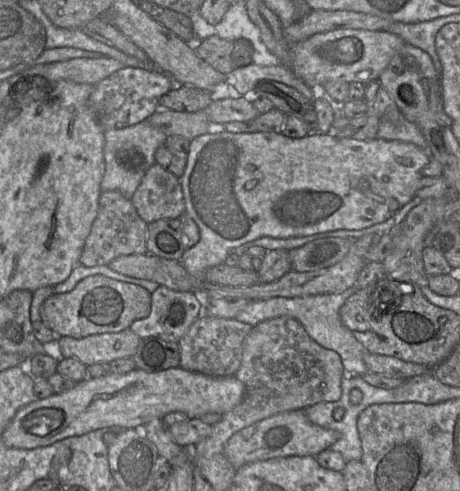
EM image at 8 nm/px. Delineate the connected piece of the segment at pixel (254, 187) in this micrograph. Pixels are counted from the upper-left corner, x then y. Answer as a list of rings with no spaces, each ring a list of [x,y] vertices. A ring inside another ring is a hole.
[[[213,126],[212,131],[190,140],[186,168],[180,177],[185,213],[196,222],[200,231],[198,243],[186,249],[180,262],[190,275],[197,280],[205,280],[207,270],[213,266],[224,264],[228,255],[231,254],[231,250],[261,237],[302,237],[335,230],[360,230],[380,224],[393,216],[415,197],[417,183],[422,177],[421,170],[428,162],[429,156],[421,148],[412,143],[402,141],[390,141],[380,138],[369,140],[339,138],[330,133],[320,133],[316,130],[303,138],[290,138],[282,132],[230,133],[222,128],[214,128]]]

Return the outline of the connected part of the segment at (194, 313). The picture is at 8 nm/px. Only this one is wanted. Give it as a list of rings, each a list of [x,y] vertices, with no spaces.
[[[162,285],[151,293],[151,302],[149,316],[134,321],[130,326],[141,338],[153,336],[179,342],[203,314],[203,299],[196,294]]]

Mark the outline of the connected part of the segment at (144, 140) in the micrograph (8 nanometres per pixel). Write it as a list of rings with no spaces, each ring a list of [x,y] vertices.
[[[144,120],[132,126],[105,130],[105,172],[101,182],[102,191],[117,190],[131,199],[147,170],[156,163],[156,150],[165,145],[167,135]]]

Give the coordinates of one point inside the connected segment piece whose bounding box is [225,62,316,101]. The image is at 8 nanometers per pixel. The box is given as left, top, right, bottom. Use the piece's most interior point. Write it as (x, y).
(244, 79)

